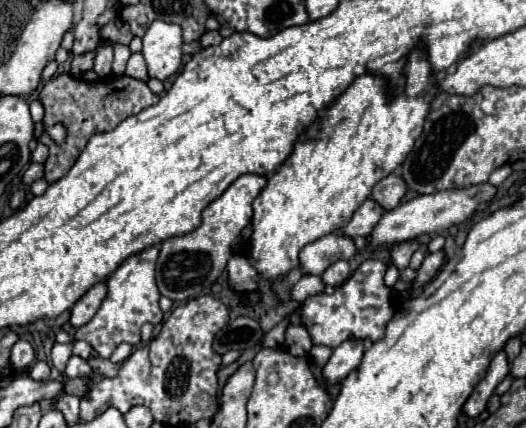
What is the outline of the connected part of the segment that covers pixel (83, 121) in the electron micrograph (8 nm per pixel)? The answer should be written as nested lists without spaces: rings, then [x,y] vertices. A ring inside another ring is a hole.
[[[63,74],[63,76],[55,76],[43,86],[43,90],[39,92],[39,102],[45,108],[43,126],[53,126],[55,122],[63,122],[67,128],[67,140],[61,146],[55,146],[55,142],[47,134],[41,134],[39,138],[39,142],[49,146],[49,158],[45,162],[45,180],[51,184],[69,172],[69,168],[77,162],[77,156],[83,152],[83,148],[87,146],[93,134],[113,130],[125,118],[139,114],[141,110],[159,102],[159,96],[155,96],[145,82],[129,76],[111,76],[103,82],[89,84],[69,74]]]

